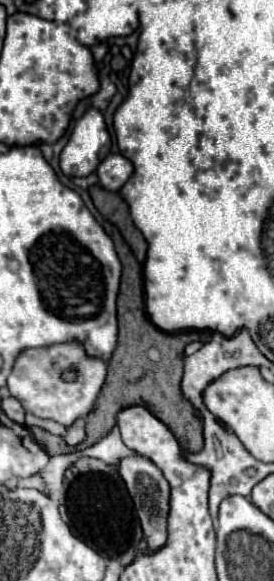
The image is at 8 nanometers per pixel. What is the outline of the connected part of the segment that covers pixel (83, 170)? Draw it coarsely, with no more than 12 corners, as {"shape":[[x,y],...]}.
{"shape":[[87,108],[75,122],[59,168],[89,176],[109,154],[103,114]]}

